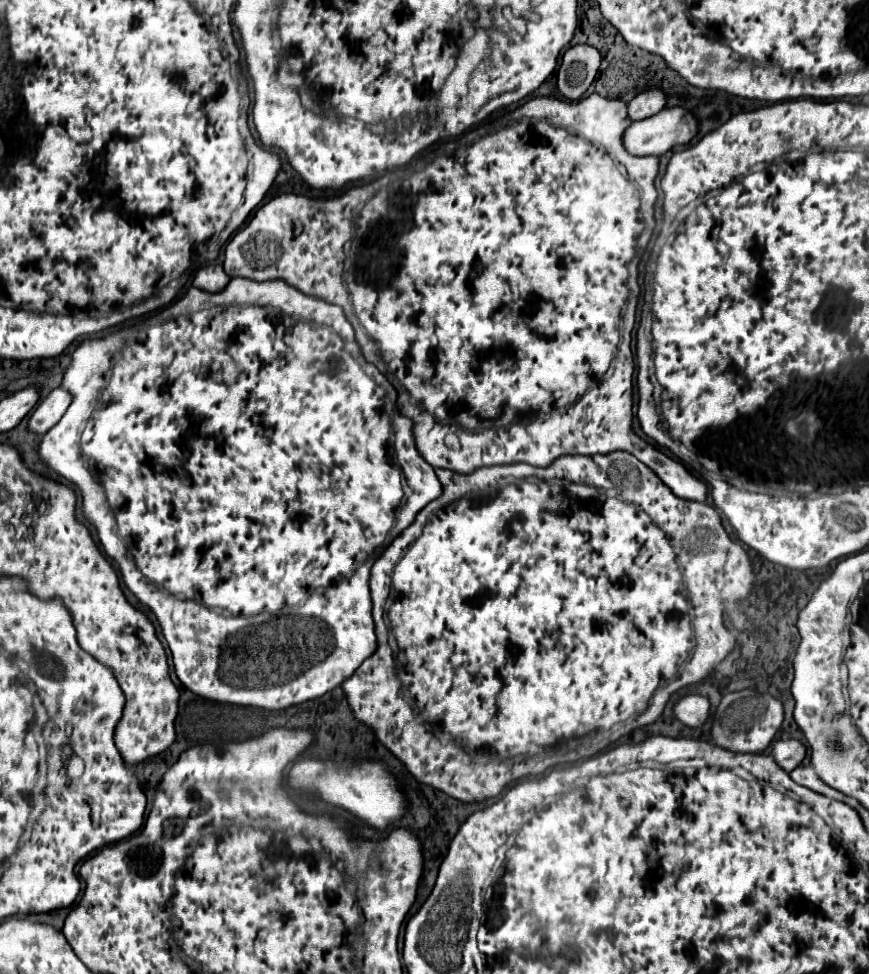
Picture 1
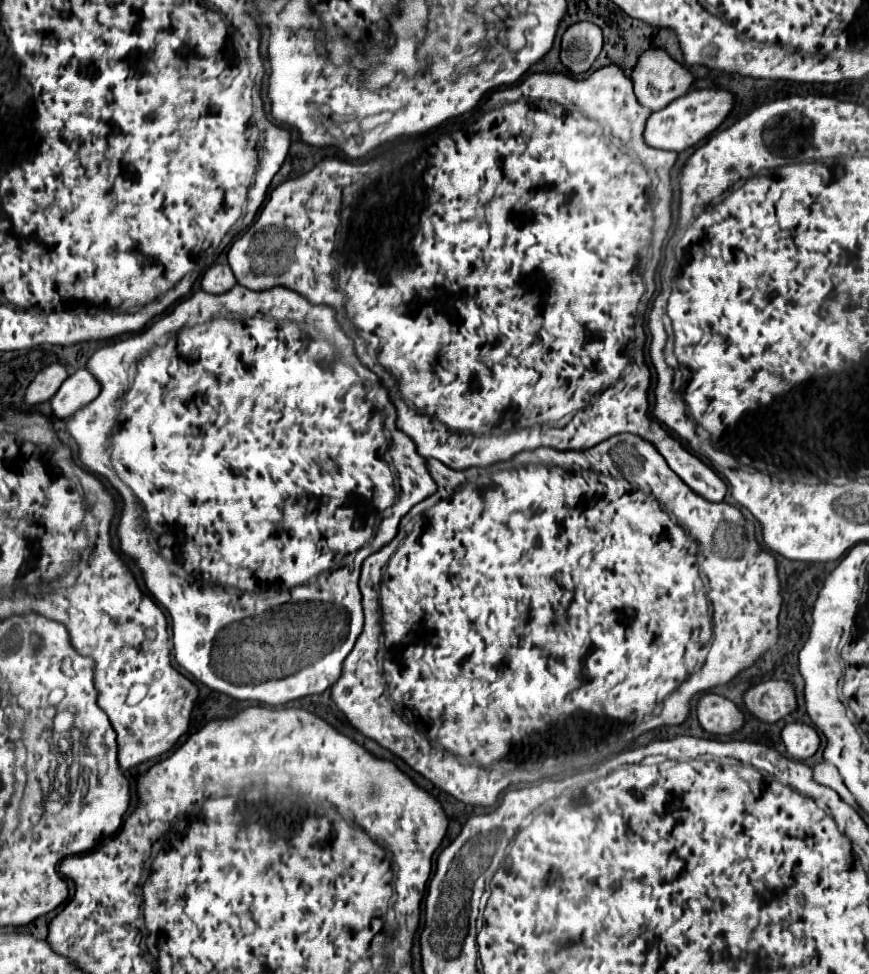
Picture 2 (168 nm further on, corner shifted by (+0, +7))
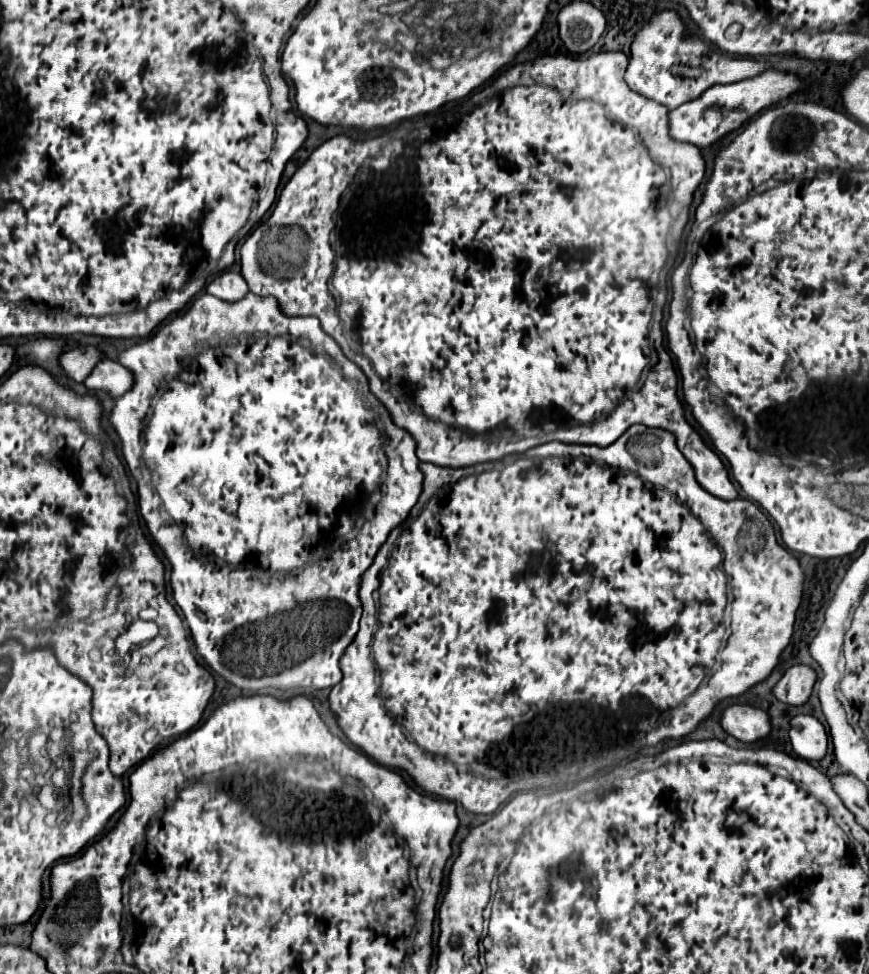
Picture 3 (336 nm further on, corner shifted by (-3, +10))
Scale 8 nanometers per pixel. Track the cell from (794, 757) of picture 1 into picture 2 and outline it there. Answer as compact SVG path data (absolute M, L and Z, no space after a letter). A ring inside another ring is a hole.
M788 723L782 729L782 741L792 759L804 761L812 757L820 747L820 737L814 727L806 723Z

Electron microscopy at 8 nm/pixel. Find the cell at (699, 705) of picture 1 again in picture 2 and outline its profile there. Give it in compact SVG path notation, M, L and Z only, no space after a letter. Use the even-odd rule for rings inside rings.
M706 693L698 701L698 721L702 729L714 735L732 735L744 727L742 711L726 697Z

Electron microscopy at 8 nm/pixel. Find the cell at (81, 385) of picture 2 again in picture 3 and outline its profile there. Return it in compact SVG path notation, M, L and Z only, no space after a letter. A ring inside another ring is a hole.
M103 360L93 368L83 384L89 392L105 392L111 398L117 398L131 388L131 372L123 370L115 360Z

